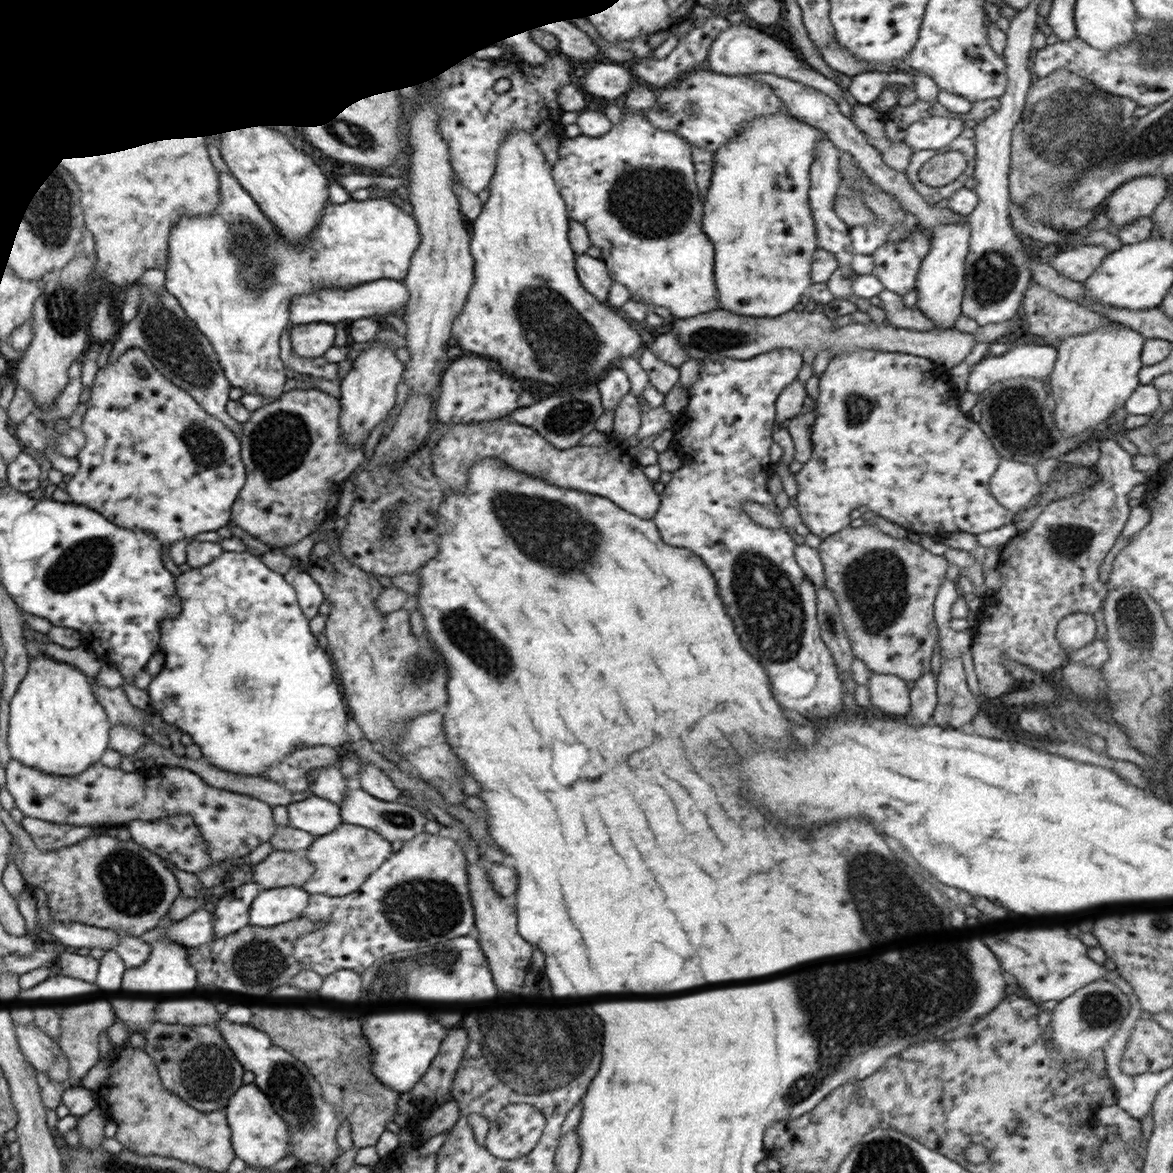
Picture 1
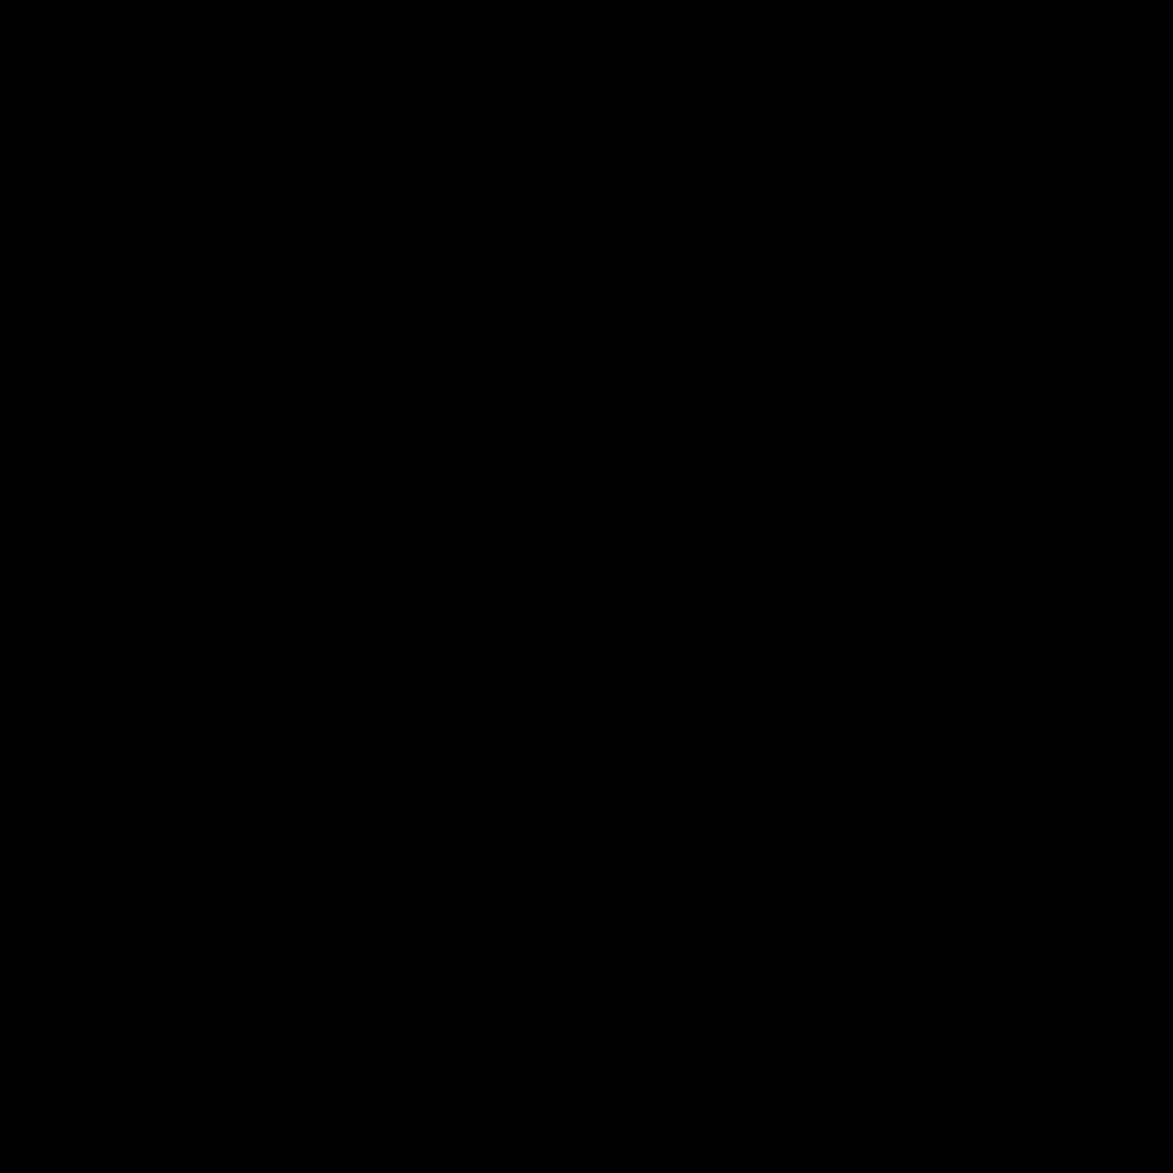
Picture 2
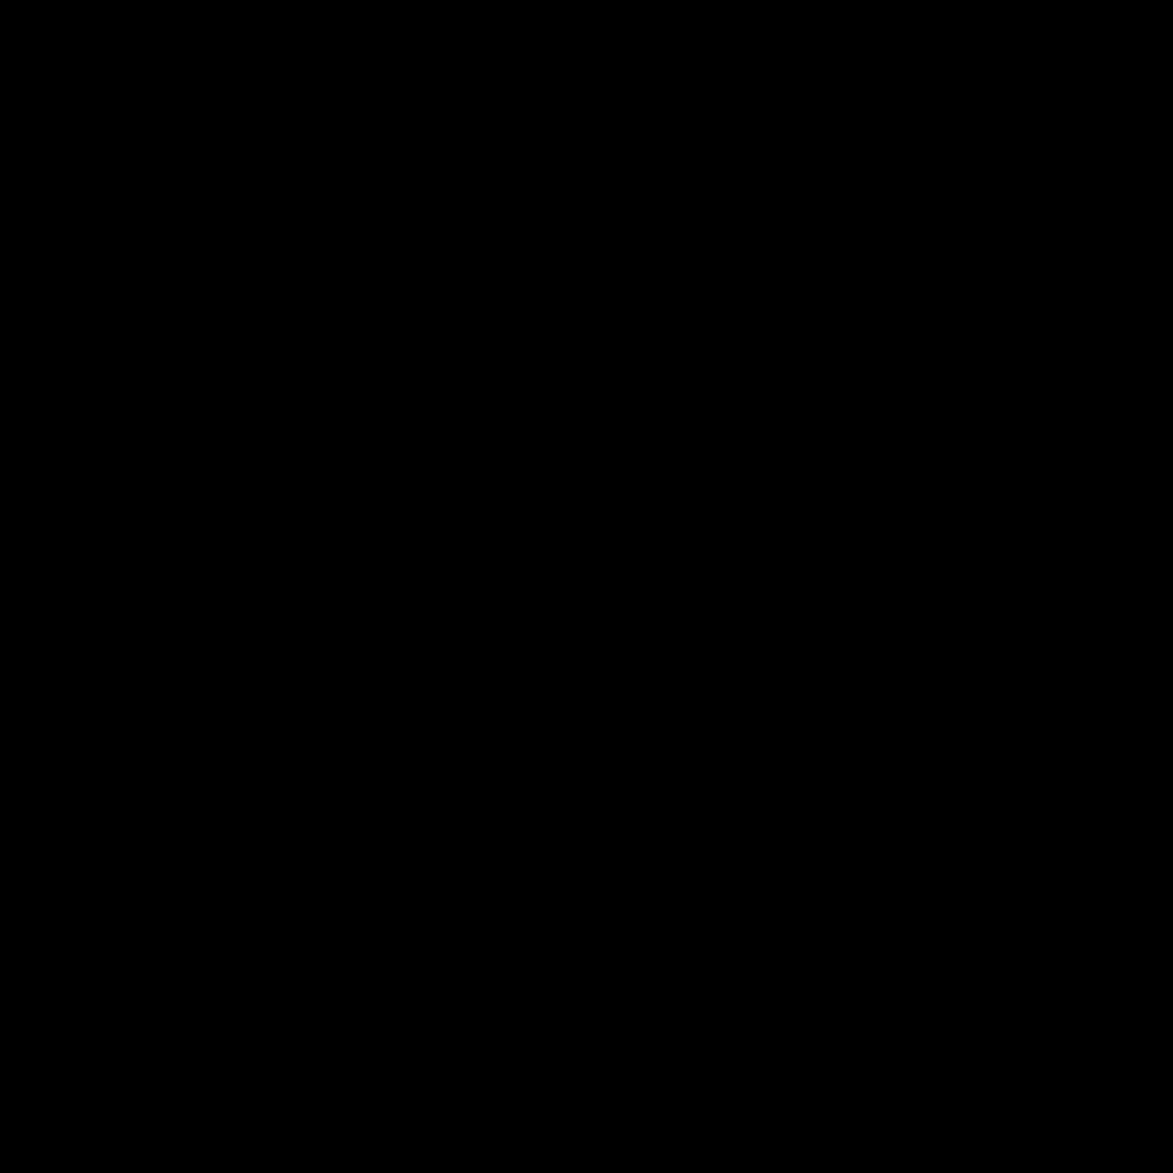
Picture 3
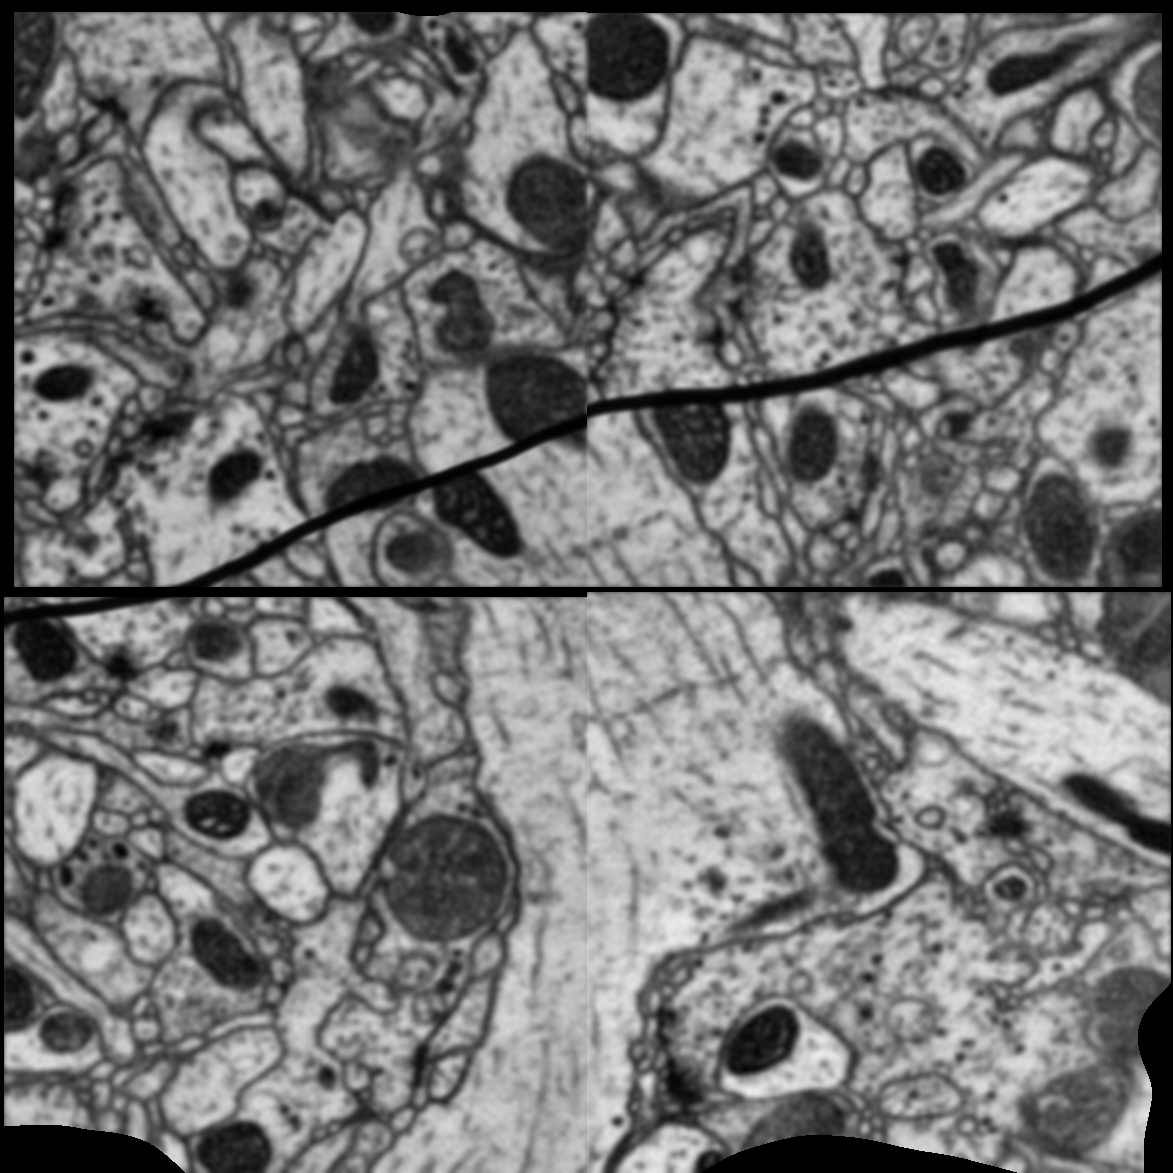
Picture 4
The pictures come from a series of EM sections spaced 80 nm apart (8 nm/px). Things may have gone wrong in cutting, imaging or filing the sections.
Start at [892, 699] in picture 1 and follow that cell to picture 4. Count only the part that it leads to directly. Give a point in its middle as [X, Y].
[823, 555]

